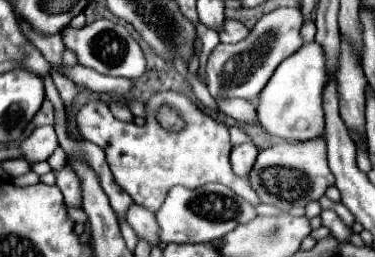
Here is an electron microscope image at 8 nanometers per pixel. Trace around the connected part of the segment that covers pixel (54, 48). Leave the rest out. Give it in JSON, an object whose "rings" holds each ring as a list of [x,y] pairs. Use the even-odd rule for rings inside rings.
{"rings":[[[19,20],[19,26],[21,26],[23,34],[39,48],[39,52],[41,52],[53,66],[61,66],[61,52],[65,50],[65,46],[63,46],[63,42],[61,42],[61,34],[53,34],[53,36],[35,34],[23,20]]]}

